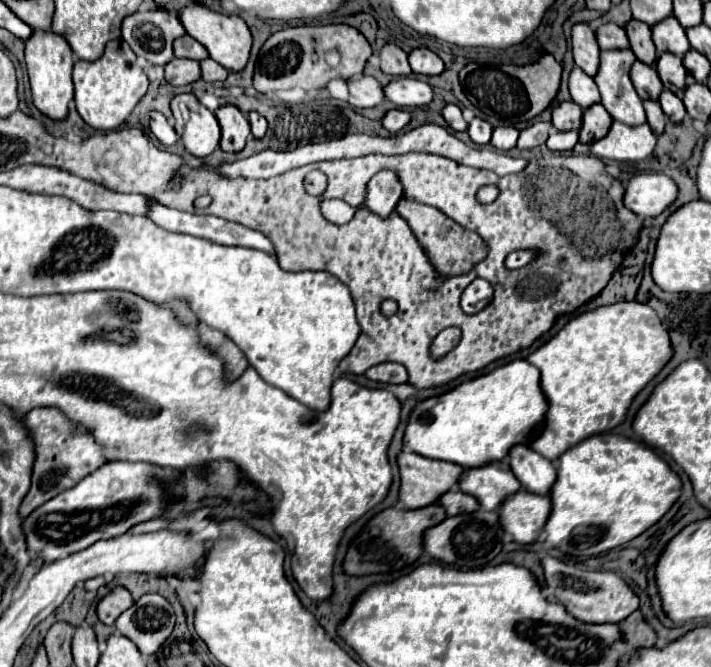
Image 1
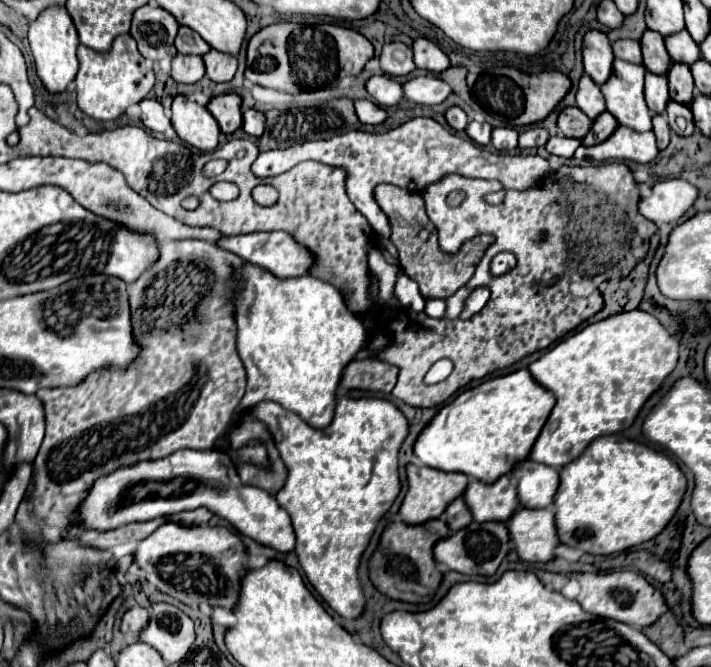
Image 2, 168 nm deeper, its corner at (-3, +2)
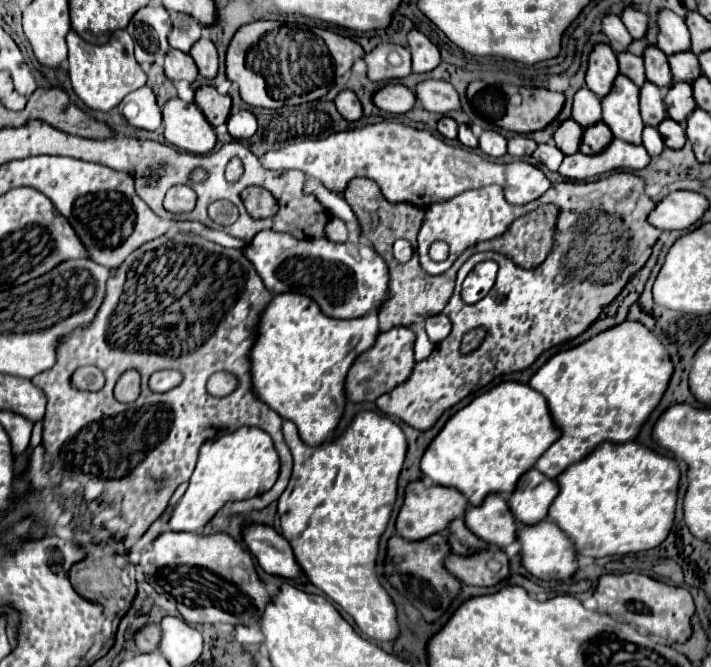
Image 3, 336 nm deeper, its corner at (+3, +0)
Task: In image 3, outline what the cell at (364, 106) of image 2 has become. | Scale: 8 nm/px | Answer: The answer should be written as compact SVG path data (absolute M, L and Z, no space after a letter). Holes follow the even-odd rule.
M347 89L335 97L335 107L347 121L357 121L363 115L363 109L361 109L357 95L353 91L347 91Z

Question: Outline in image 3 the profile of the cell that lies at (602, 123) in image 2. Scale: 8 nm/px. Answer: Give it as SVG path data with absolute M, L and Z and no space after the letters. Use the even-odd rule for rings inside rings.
M599 121L585 129L579 151L585 155L595 155L595 153L601 153L611 141L613 141L613 135L611 135L609 127L603 121Z

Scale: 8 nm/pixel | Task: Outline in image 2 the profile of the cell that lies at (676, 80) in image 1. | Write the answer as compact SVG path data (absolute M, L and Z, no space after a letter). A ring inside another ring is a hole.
M671 63L669 71L667 71L667 79L669 79L669 95L673 101L689 105L693 99L693 77L689 71L689 65L679 65L679 63Z

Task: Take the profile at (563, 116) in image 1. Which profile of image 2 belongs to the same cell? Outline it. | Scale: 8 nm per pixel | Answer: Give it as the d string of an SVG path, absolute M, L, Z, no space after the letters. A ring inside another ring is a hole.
M567 107L561 111L557 125L565 137L583 139L591 129L591 119L579 107Z

